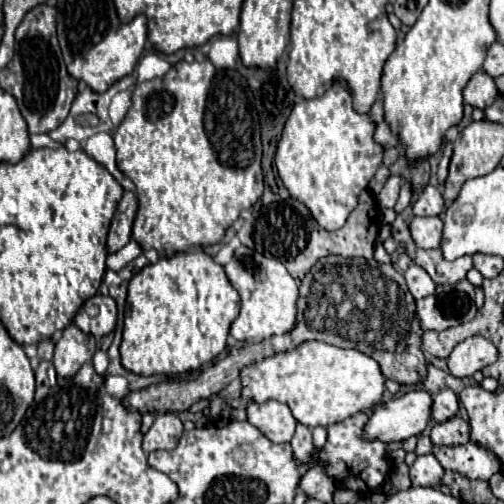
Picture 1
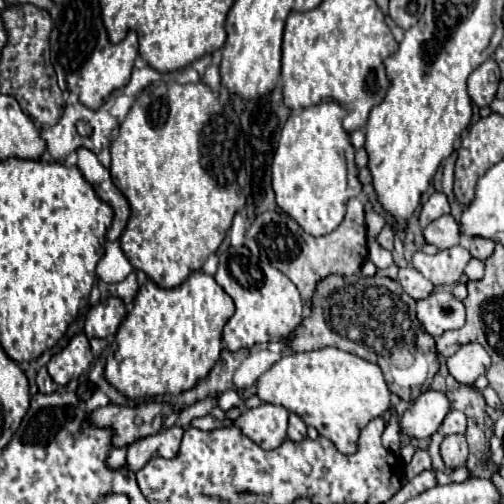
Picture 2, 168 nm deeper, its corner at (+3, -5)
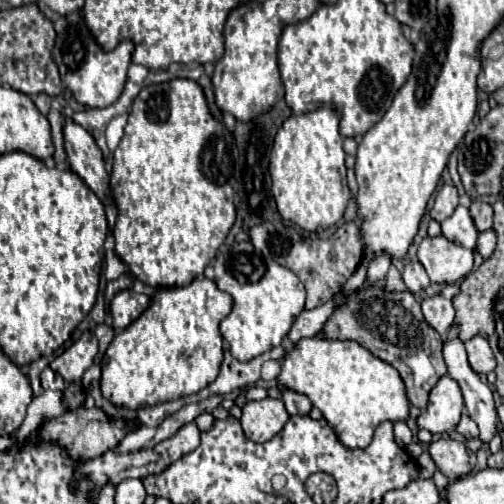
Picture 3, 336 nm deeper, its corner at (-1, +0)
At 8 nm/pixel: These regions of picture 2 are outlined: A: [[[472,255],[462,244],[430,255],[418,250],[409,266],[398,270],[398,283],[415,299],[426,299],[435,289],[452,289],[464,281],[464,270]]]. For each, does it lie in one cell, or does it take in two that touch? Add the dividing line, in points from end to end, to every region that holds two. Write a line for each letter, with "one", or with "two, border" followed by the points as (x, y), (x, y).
A: two, border (410, 265), (421, 272), (436, 288)

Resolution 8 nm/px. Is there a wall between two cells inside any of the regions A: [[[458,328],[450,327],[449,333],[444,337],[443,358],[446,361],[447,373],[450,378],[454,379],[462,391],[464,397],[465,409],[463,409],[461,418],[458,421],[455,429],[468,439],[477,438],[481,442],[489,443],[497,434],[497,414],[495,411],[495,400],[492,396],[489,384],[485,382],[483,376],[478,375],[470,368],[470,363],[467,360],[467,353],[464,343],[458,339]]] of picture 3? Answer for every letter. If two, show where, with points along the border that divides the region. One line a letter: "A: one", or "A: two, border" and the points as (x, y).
A: two, border (465, 409), (476, 423), (479, 435)

